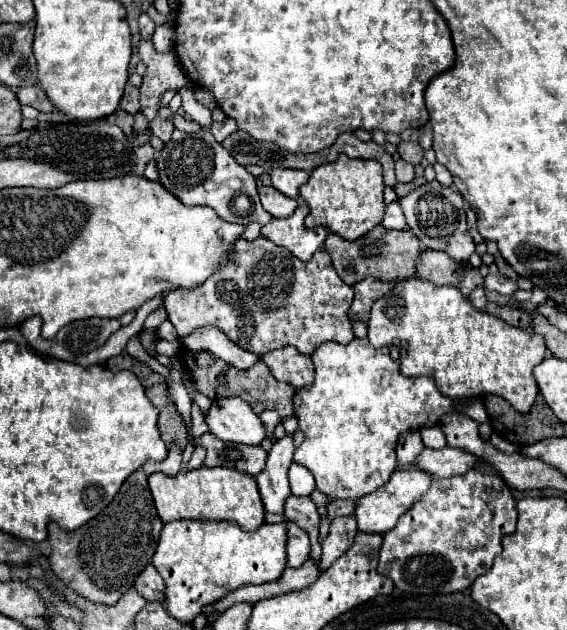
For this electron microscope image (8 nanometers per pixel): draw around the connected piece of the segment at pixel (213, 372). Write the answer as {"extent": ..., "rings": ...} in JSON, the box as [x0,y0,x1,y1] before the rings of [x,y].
{"extent":[183,351,295,417],"rings":[[[183,351],[183,363],[187,365],[187,371],[195,377],[197,381],[197,389],[207,395],[209,399],[221,399],[221,397],[241,397],[243,401],[247,401],[253,411],[259,415],[265,409],[273,409],[277,411],[281,417],[291,417],[293,415],[293,407],[291,407],[291,397],[295,395],[295,387],[291,387],[289,383],[281,383],[277,381],[269,367],[259,361],[251,371],[239,371],[235,367],[231,367],[229,363],[223,363],[223,359],[211,355],[211,353],[197,353],[197,351]]]}

